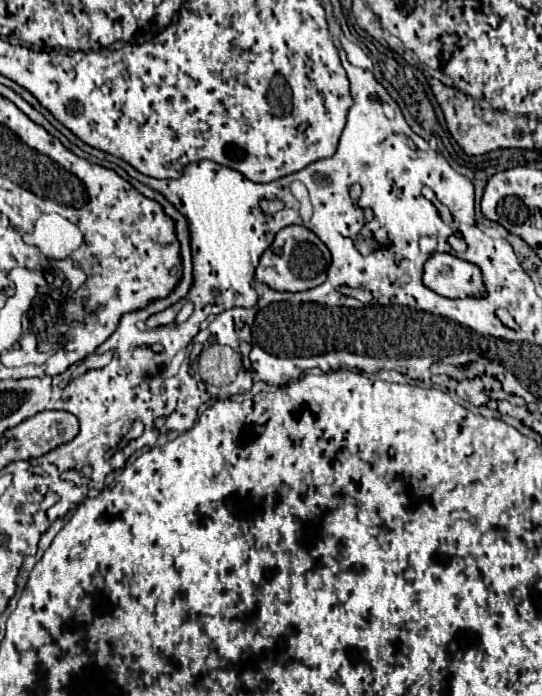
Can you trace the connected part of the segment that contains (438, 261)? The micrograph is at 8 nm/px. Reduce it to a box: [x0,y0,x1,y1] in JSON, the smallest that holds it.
[423,252,487,298]

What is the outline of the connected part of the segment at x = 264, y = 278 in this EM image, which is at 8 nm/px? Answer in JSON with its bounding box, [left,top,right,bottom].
[257,224,331,292]

